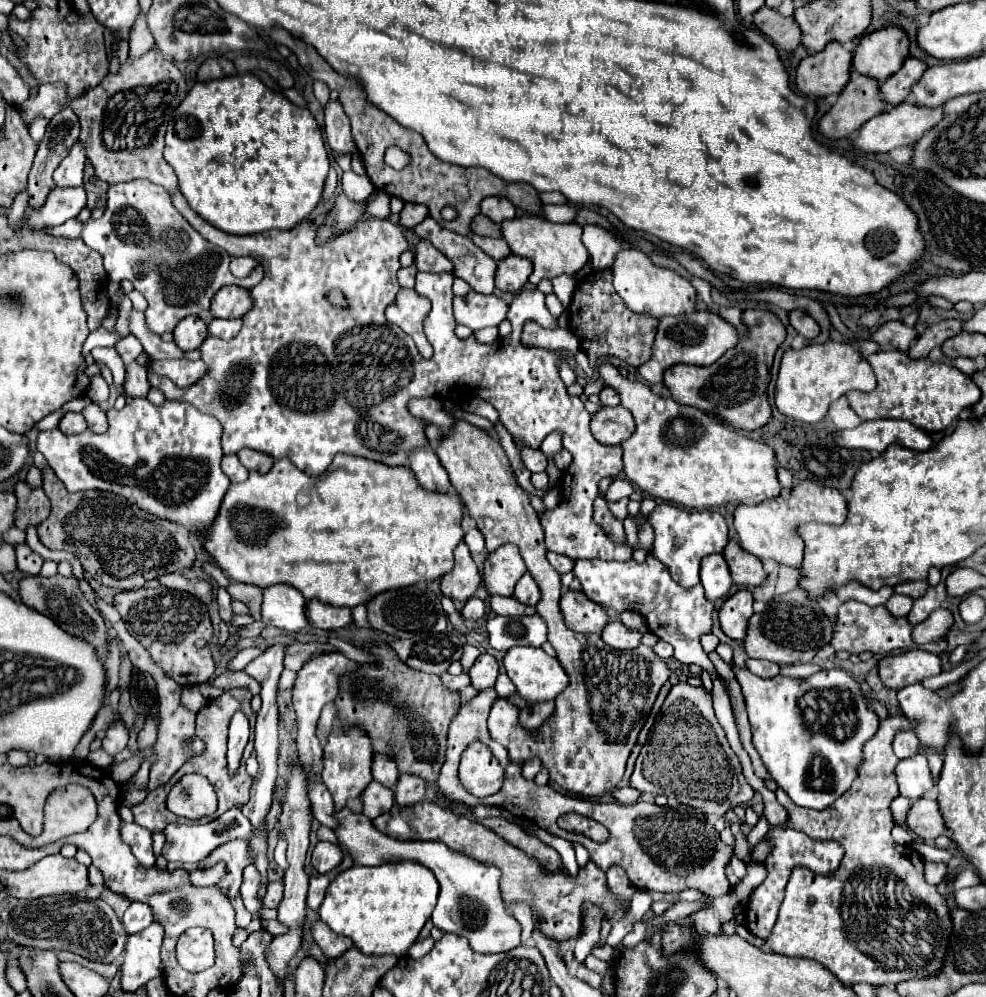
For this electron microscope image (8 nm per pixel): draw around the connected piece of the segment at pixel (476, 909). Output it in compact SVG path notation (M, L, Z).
M343 809L335 813L339 819L337 837L347 847L355 865L383 865L389 861L413 861L433 871L439 881L439 901L433 911L433 925L445 933L463 933L471 947L479 953L505 953L521 945L521 925L505 911L499 891L499 869L451 851L441 841L401 841L375 831L371 819L363 813Z

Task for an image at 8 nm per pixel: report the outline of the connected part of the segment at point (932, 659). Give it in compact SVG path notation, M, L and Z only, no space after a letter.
M911 649L899 655L887 655L879 661L879 677L889 689L903 689L921 683L925 677L941 673L941 657L923 649Z

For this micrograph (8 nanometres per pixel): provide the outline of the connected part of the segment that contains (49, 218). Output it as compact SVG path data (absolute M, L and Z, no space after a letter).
M55 187L47 197L45 207L41 211L29 213L31 227L47 227L47 225L61 225L71 217L77 217L87 203L85 187Z

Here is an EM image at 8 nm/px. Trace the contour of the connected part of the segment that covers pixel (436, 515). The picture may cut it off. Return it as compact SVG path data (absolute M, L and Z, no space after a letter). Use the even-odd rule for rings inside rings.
M339 455L333 459L331 467L323 477L311 477L303 471L299 471L289 459L279 459L273 463L271 471L265 475L259 475L257 471L249 471L247 481L243 483L231 483L227 489L221 509L213 521L213 525L205 531L203 537L203 549L211 555L213 563L233 581L239 583L249 583L255 587L269 587L277 583L289 583L297 587L303 597L309 599L319 599L323 603L335 605L335 607L355 607L361 603L367 603L371 597L389 591L389 589L403 589L409 585L415 585L419 581L433 581L437 577L443 577L447 571L453 567L453 549L459 545L463 539L463 529L461 529L461 519L463 519L463 501L461 497L451 491L451 493L439 493L439 491L423 491L419 481L415 479L413 471L409 467L387 467L383 463L373 463L371 459L359 459L353 455Z

